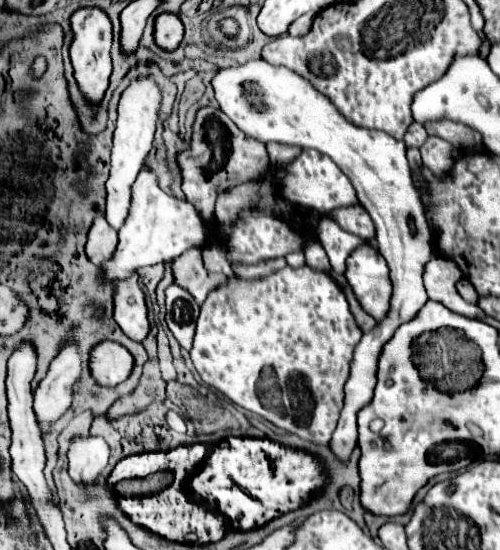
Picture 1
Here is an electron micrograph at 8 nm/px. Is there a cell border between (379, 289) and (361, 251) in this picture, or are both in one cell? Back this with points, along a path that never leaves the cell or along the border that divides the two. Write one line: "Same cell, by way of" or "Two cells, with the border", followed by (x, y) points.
Same cell, by way of (361, 274)

